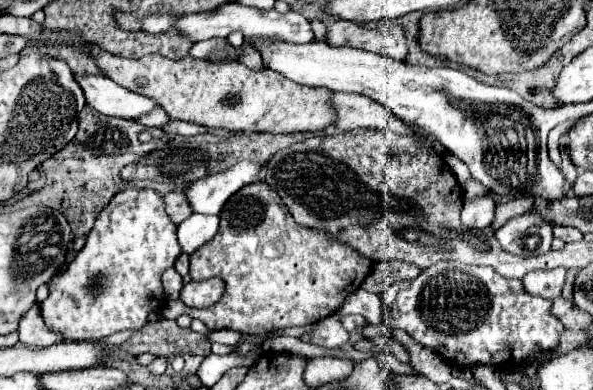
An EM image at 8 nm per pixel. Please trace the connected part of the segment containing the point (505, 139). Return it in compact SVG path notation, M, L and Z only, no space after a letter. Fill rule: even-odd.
M247 38L243 40L243 44L239 48L227 48L227 50L217 50L213 54L207 56L209 62L235 62L239 58L239 54L245 50L245 48L255 48L261 58L263 58L263 64L269 68L269 70L275 70L279 74L283 74L285 78L289 78L291 82L297 82L297 84L303 84L303 86L321 86L321 88L329 88L329 90L337 90L337 92L353 92L353 94L363 94L379 104L383 104L391 114L395 114L399 120L407 122L407 124L417 124L419 128L423 128L425 132L433 134L447 150L451 150L451 154L455 154L459 160L463 160L469 170L471 170L471 176L475 180L479 180L491 194L497 194L497 196L509 196L509 198L517 198L517 196L523 196L523 194L531 194L535 200L545 200L545 202L557 202L559 198L565 198L565 176L563 172L549 160L549 152L547 152L547 134L553 126L557 126L561 120L567 120L565 116L565 110L567 108L555 108L555 110L545 110L545 108L539 108L527 100L523 100L517 92L509 90L509 88L503 88L503 86L491 86L491 84L485 84L485 82L479 82L471 76L467 76L465 72L461 70L453 70L453 68L425 68L425 66L411 66L411 64L405 64L405 62L397 62L397 60L391 60L387 56L381 56L381 54L375 54L375 52L367 52L367 50L357 50L357 48L333 48L329 46L327 42L309 42L309 44L289 44L289 42L279 42L279 40L273 40L273 38L253 38L251 42L247 42Z

